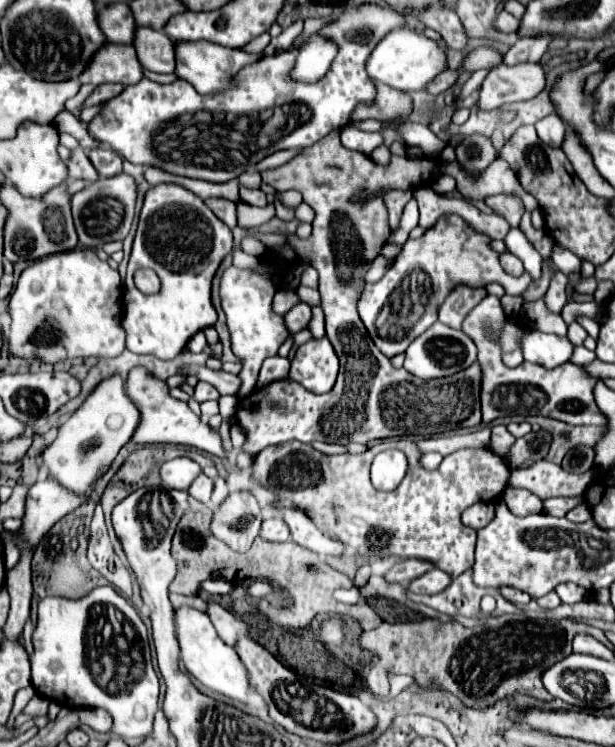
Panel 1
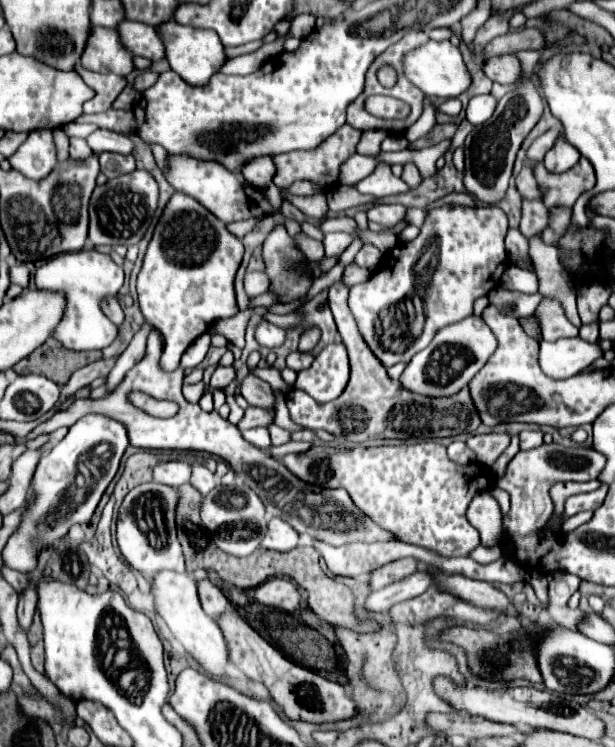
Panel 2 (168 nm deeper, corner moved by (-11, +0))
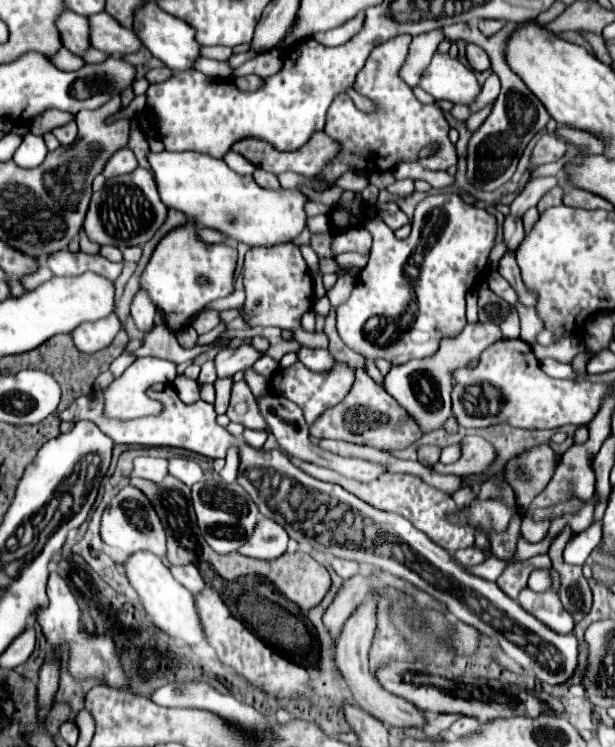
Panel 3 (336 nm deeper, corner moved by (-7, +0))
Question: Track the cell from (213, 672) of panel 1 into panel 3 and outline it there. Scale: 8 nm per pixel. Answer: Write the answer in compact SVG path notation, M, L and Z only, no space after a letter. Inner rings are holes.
M136 552L126 560L124 566L126 566L128 580L140 594L146 612L152 614L154 624L162 632L166 632L174 638L180 638L186 644L204 640L204 630L202 630L202 622L200 622L198 610L196 610L194 596L180 582L174 580L170 568L158 556L154 556L152 552Z

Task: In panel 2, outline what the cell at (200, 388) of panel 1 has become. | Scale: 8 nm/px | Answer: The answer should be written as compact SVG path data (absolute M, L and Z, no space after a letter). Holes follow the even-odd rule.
M218 366L214 370L214 374L212 374L210 386L214 386L214 388L226 388L234 378L236 378L234 366Z

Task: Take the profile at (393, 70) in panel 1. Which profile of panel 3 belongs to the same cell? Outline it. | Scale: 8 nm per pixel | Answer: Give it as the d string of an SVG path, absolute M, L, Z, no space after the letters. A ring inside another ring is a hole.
M436 52L432 56L430 66L424 68L418 86L436 100L450 100L454 104L470 104L480 92L474 72L448 52Z

